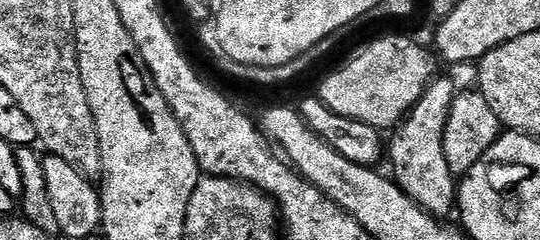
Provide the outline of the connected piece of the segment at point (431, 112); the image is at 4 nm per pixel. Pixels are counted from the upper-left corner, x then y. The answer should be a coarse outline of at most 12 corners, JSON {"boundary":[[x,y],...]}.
{"boundary":[[430,81],[392,134],[392,180],[438,219],[457,185],[443,135],[453,81]]}

